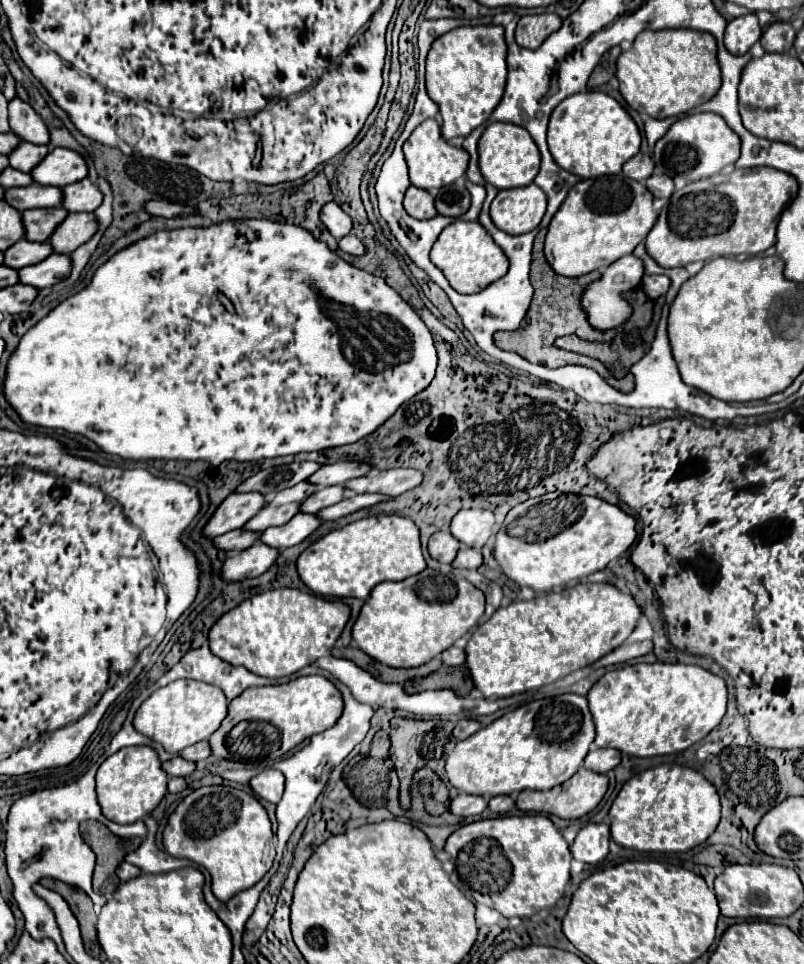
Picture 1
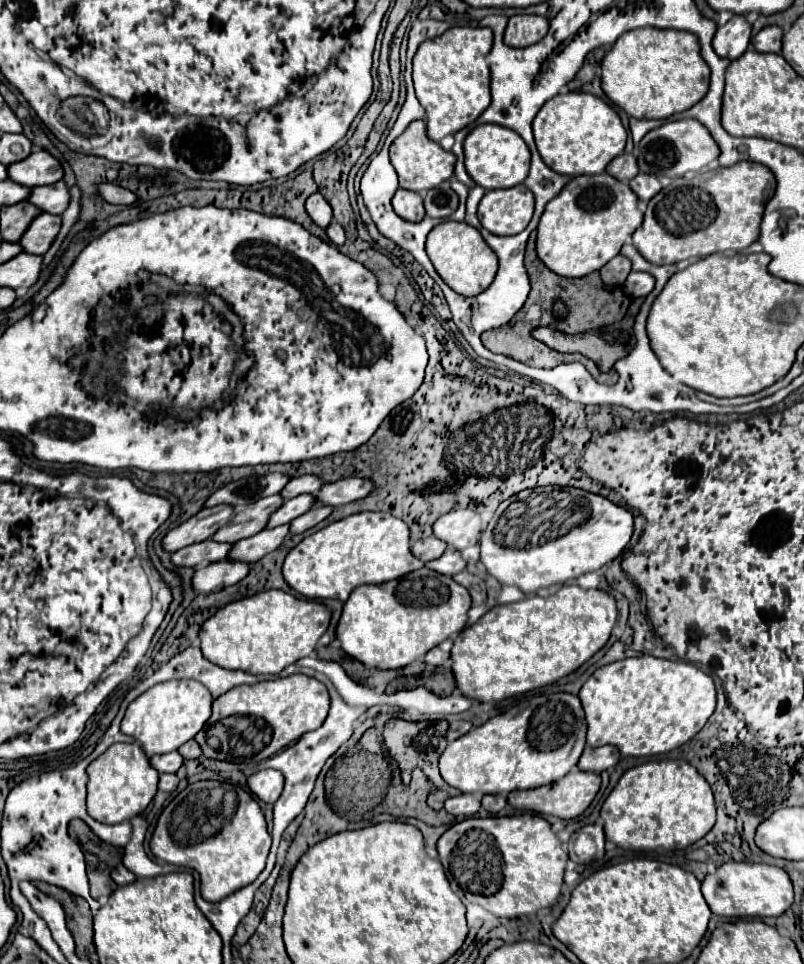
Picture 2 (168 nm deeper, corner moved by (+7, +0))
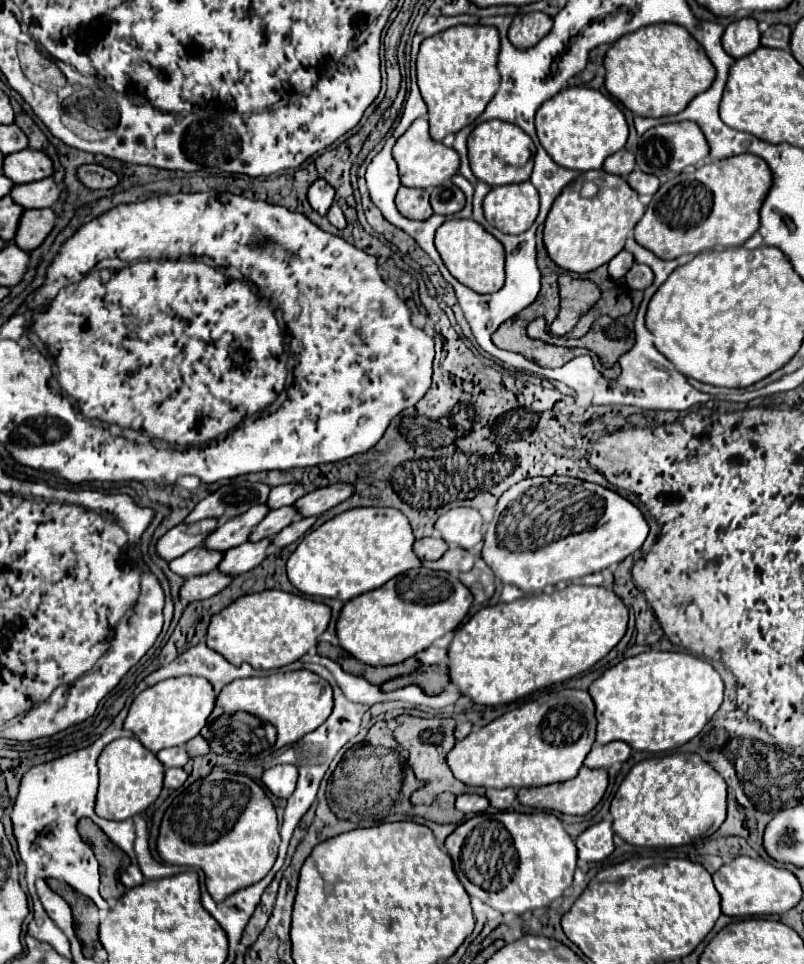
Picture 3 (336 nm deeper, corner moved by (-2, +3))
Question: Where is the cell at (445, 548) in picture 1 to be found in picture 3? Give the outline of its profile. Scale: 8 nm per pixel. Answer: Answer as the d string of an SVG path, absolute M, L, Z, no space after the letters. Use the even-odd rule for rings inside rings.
M423 537L423 539L415 541L413 551L421 561L439 559L447 551L447 543L443 543L443 539L439 539L439 537Z

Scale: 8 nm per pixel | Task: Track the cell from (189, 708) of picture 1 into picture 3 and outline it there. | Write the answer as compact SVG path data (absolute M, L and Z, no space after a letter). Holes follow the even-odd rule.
M169 677L165 681L155 683L141 691L129 707L127 719L123 723L125 729L133 731L133 735L153 753L177 747L199 735L205 727L209 713L215 705L215 693L207 679L203 677Z

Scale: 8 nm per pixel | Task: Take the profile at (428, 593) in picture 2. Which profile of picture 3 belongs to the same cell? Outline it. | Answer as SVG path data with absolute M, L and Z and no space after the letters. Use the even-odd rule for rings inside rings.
M419 567L419 569L411 569L403 575L389 579L383 587L379 587L375 591L357 595L355 599L347 601L341 609L335 631L337 631L339 645L349 655L353 655L357 661L361 661L365 665L395 665L395 663L401 663L401 661L417 655L419 651L427 649L433 641L441 639L445 633L455 631L461 625L461 621L465 619L471 603L473 603L473 595L459 581L457 575Z

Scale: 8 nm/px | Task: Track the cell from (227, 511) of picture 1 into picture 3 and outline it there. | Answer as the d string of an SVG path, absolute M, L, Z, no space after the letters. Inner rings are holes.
M205 519L203 523L193 523L193 525L177 525L157 541L155 551L165 561L181 557L189 549L199 547L205 541L205 537L215 529L215 525L217 525L215 519Z

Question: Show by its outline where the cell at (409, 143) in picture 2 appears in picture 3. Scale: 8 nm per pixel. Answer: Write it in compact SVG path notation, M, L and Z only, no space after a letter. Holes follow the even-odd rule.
M425 119L413 121L413 125L397 139L393 145L393 159L399 165L399 179L405 187L419 187L427 189L443 183L445 179L453 177L459 169L459 155L455 149L445 147L439 141L433 141L429 137L429 125Z

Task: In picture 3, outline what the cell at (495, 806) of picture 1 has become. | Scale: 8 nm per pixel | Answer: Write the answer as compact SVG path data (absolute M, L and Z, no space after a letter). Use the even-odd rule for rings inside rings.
M487 789L487 799L491 803L491 807L499 809L499 811L505 811L511 807L511 803L515 801L515 789Z

